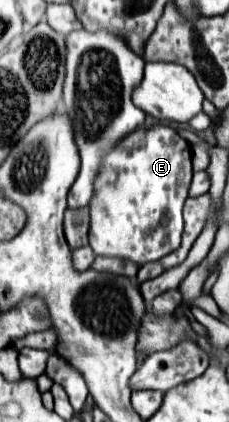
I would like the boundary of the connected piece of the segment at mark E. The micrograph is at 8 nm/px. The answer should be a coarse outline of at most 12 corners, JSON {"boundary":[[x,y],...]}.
{"boundary":[[157,123],[101,159],[95,255],[181,245],[191,145]]}

